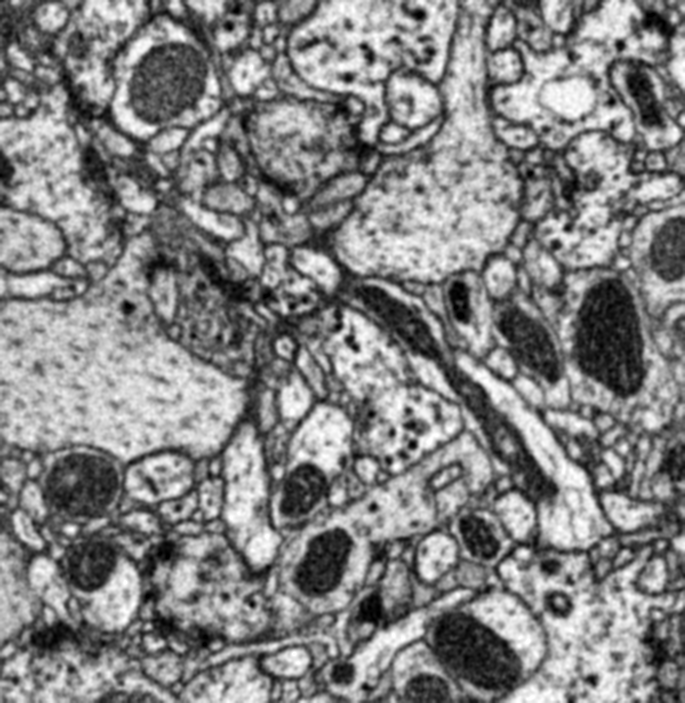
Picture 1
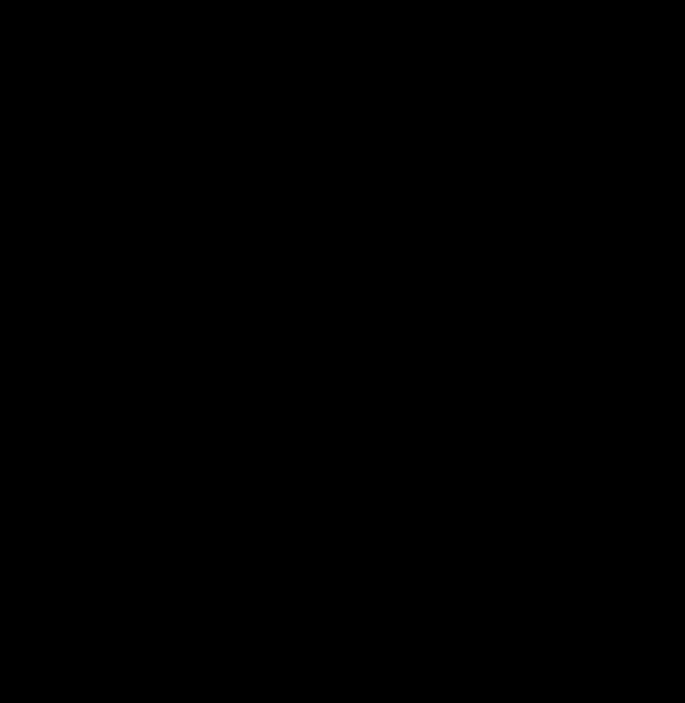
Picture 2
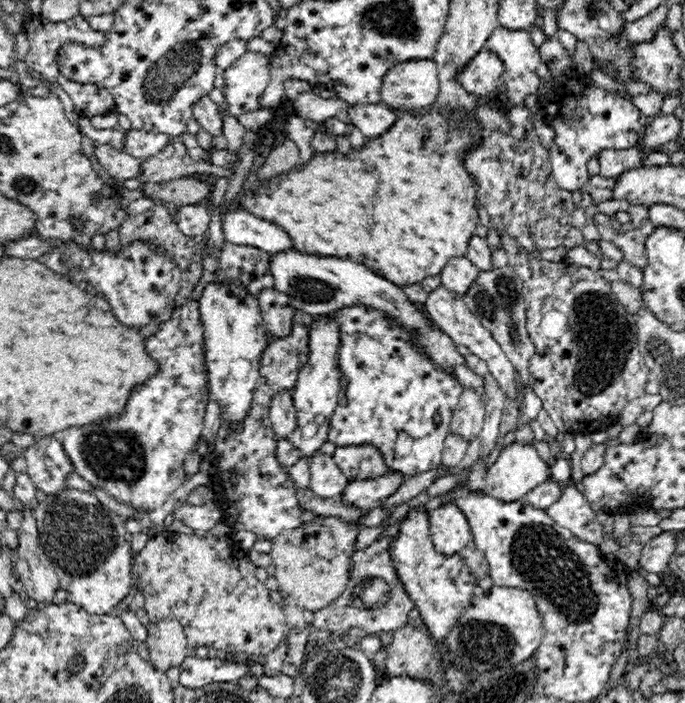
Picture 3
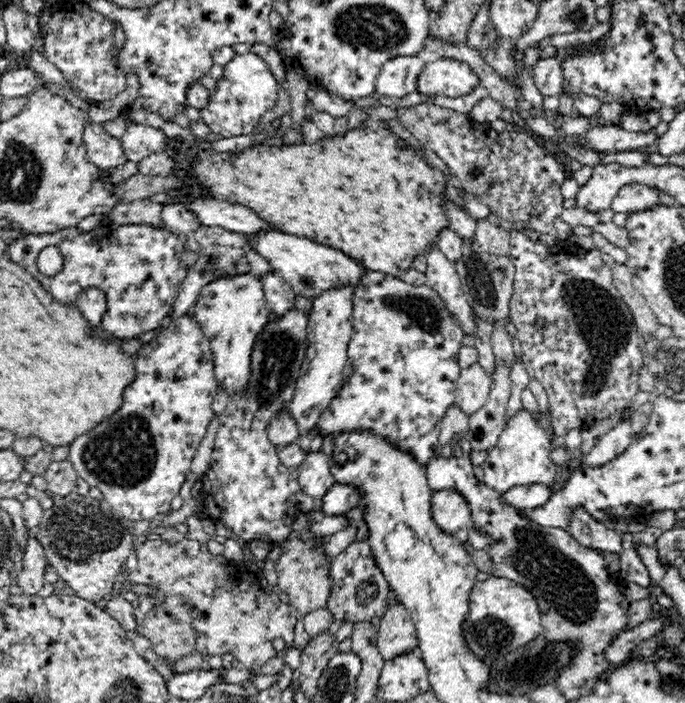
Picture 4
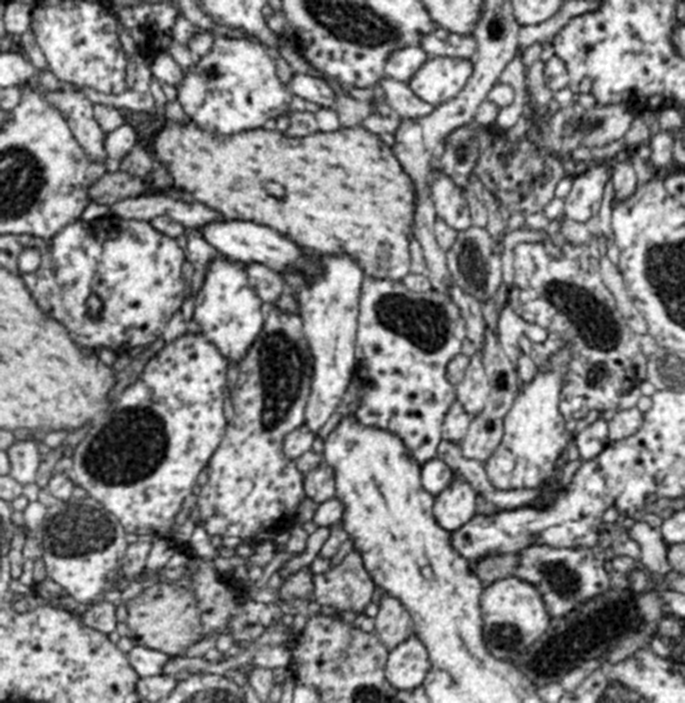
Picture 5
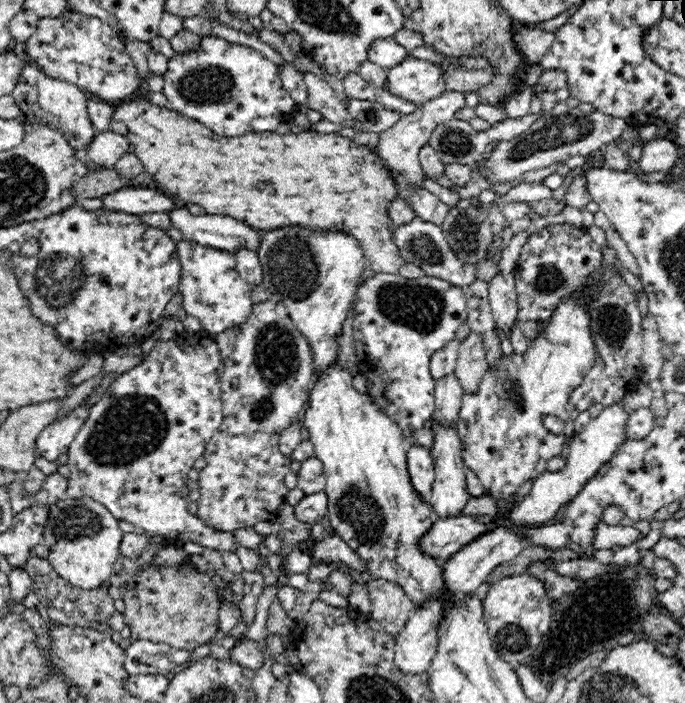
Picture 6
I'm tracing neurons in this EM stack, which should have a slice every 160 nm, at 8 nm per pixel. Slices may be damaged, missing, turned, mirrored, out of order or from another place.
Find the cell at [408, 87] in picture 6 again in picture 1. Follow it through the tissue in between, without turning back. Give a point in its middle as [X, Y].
[506, 66]

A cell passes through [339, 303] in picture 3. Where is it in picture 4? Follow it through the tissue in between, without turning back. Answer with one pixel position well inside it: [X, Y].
[311, 268]

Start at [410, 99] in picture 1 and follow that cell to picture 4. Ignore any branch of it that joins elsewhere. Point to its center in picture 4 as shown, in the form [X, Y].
[398, 79]

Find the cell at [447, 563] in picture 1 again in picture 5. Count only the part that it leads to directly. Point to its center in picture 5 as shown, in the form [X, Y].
[455, 504]

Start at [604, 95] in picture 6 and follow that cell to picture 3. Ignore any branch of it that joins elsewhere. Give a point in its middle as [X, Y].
[659, 64]

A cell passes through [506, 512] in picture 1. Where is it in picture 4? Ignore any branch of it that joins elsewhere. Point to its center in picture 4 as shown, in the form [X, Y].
[523, 453]

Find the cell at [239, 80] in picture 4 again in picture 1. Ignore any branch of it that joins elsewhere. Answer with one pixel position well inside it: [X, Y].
[249, 71]

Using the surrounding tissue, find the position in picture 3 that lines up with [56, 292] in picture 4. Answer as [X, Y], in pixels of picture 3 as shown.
[69, 284]

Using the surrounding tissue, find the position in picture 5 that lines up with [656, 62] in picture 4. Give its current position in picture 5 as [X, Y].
[667, 44]

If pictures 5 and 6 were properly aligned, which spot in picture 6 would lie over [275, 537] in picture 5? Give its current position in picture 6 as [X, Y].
[273, 529]

